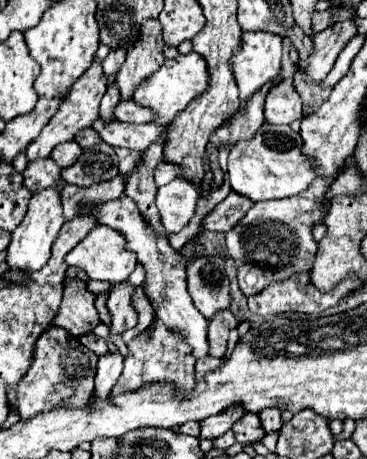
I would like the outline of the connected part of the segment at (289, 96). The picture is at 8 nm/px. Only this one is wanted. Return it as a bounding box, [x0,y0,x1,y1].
[264,38,302,124]

